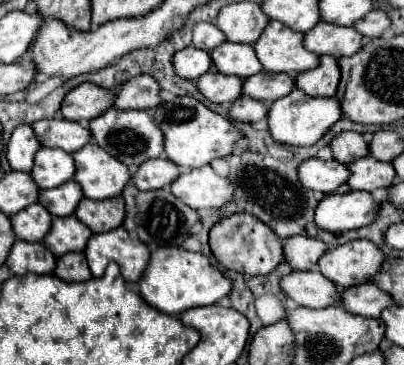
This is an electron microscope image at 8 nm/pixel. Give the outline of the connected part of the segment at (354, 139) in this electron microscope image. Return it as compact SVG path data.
M344 131L332 139L332 149L334 149L334 159L350 165L350 161L356 161L360 157L366 157L370 153L368 141L362 133L354 131Z

